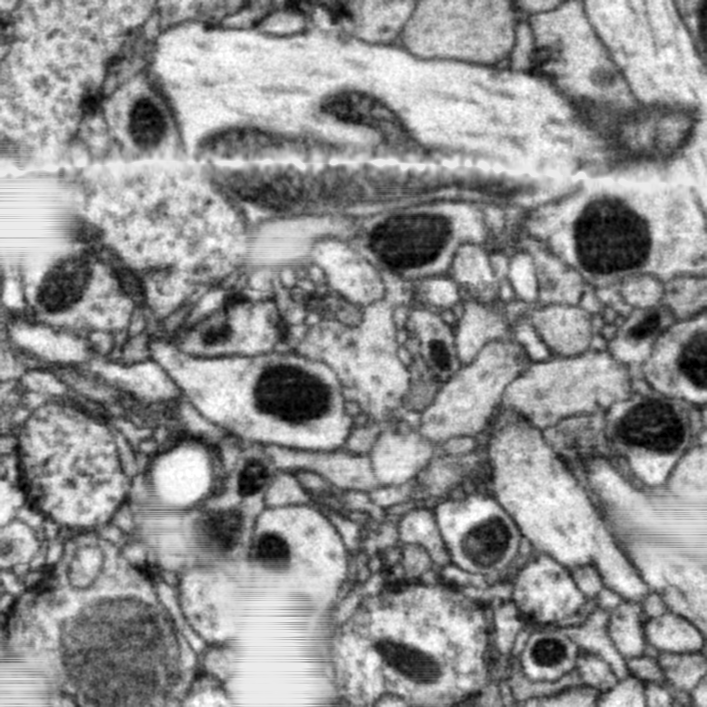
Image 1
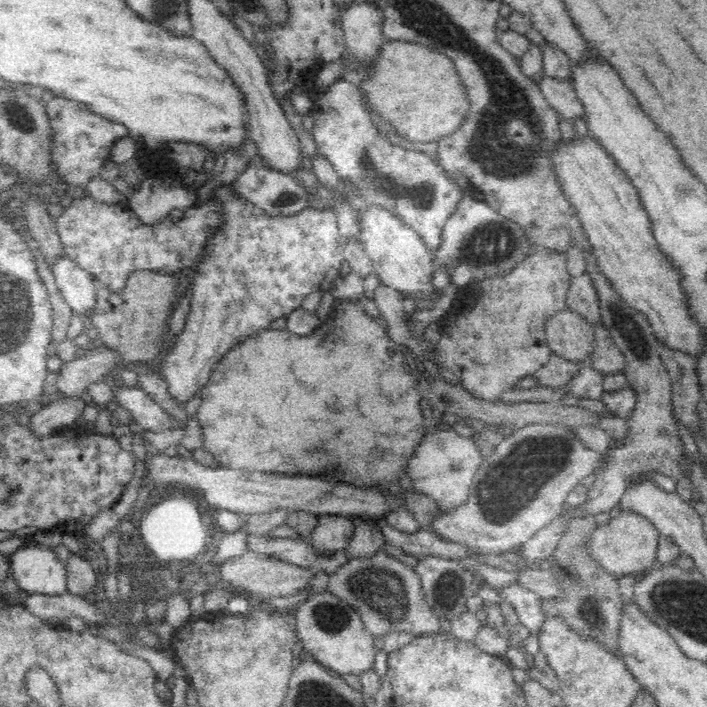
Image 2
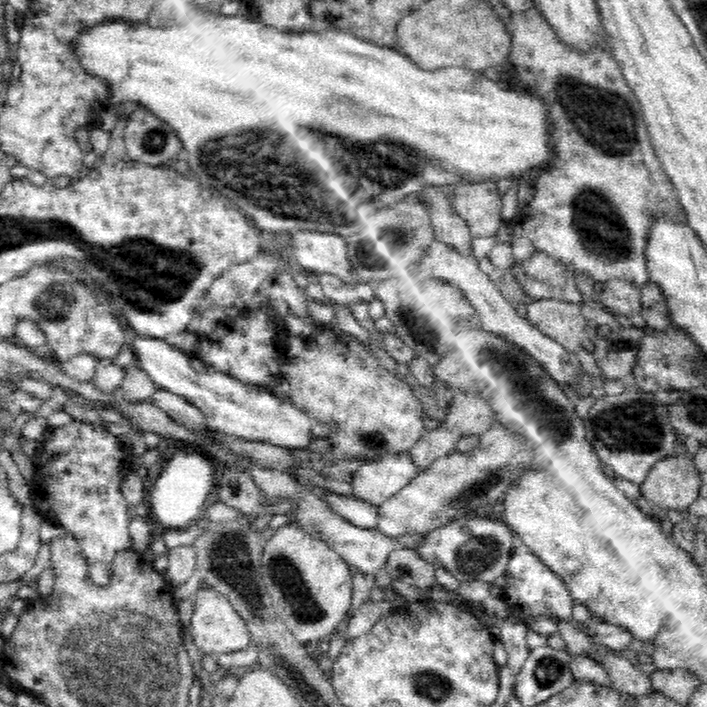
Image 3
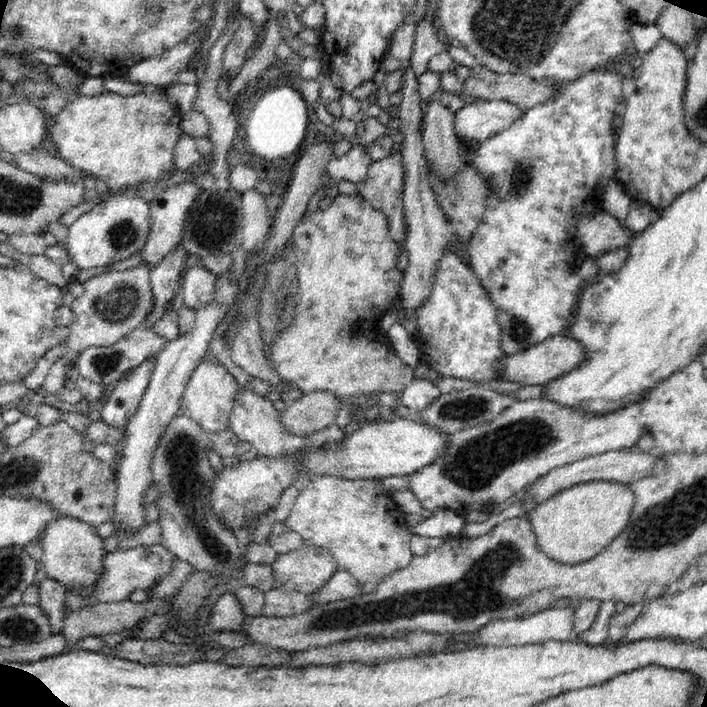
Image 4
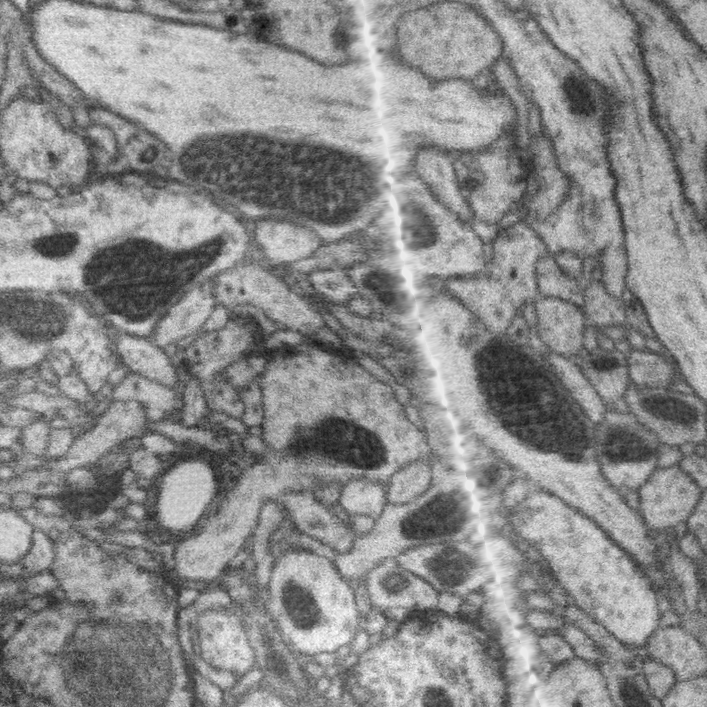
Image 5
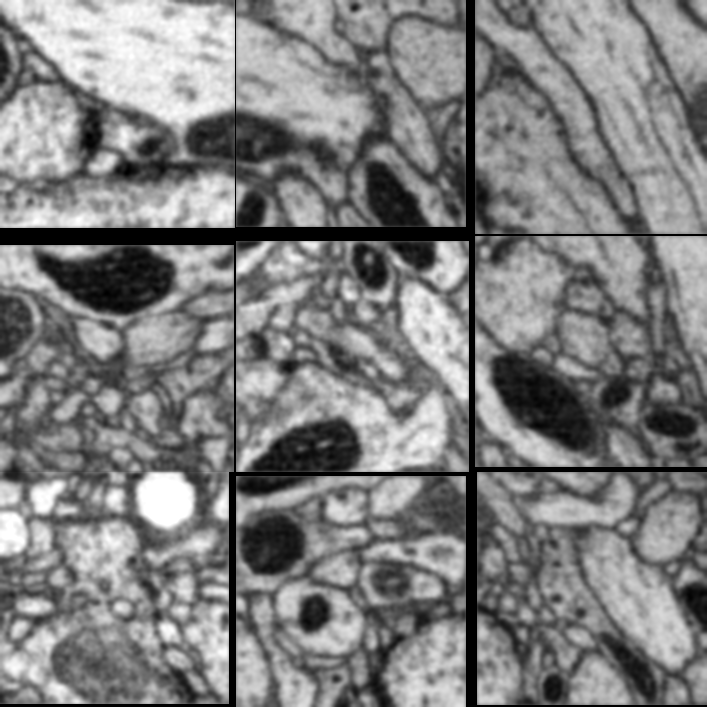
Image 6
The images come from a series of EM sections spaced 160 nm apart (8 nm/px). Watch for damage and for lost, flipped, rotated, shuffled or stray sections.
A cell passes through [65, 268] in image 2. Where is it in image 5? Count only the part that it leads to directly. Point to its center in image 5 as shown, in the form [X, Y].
[136, 353]

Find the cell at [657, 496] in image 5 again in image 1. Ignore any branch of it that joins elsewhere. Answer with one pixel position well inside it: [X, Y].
[698, 476]

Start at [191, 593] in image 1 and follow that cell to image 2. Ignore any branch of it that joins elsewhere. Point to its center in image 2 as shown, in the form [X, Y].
[241, 667]

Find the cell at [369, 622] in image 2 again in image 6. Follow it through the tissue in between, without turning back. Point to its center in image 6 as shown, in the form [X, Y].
[386, 585]

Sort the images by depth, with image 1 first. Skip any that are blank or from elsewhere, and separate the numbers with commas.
1, 3, 5, 6, 4, 2

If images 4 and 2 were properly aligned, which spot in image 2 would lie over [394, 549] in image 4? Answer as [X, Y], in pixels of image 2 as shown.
[519, 261]

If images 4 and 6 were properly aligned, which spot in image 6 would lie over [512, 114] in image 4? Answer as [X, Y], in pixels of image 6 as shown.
[72, 305]

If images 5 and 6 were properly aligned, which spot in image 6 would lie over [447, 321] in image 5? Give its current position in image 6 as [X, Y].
[445, 339]

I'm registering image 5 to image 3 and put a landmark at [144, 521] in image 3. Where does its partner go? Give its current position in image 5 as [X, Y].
[147, 520]

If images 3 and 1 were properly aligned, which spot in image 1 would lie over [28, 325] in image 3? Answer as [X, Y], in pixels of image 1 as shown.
[28, 319]

